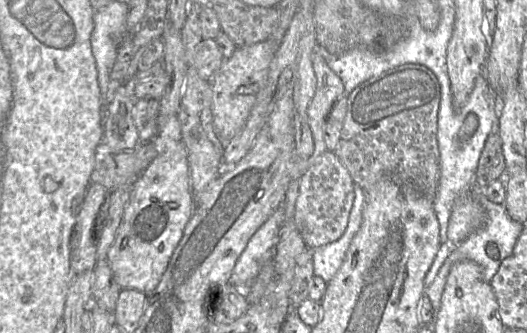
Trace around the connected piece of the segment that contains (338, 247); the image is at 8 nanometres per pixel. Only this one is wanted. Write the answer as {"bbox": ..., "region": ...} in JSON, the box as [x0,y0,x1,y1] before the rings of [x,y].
{"bbox":[310,183,365,283],"region":[[[354,183],[354,193],[353,206],[343,235],[334,242],[310,249],[312,251],[314,275],[321,277],[326,283],[332,280],[341,267],[349,245],[362,222],[365,190]]]}

